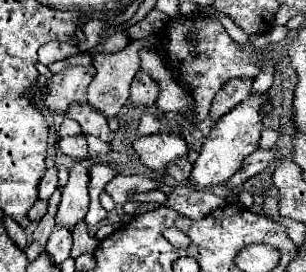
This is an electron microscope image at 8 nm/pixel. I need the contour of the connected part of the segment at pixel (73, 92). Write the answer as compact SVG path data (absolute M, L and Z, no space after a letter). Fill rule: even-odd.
M68 67L50 77L46 107L52 111L66 113L66 107L74 101L86 101L86 87L94 77L94 67Z

